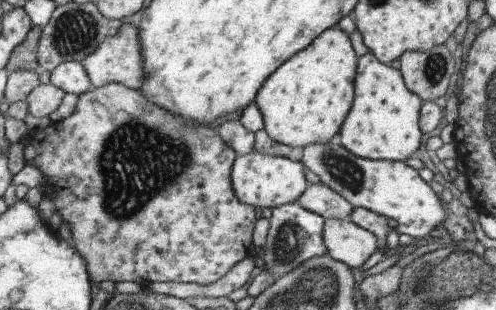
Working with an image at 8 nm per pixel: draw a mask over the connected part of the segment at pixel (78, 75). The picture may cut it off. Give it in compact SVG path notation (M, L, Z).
M67 61L55 66L49 75L49 84L60 88L64 93L80 95L91 86L83 67L75 61Z

